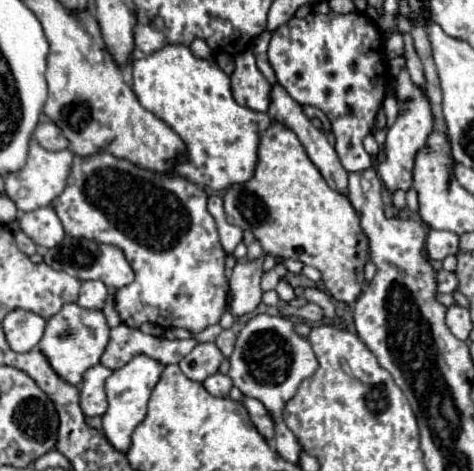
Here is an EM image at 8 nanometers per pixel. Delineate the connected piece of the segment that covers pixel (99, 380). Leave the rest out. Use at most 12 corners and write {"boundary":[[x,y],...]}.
{"boundary":[[97,364],[83,374],[79,404],[85,416],[107,410],[105,380],[113,370]]}

